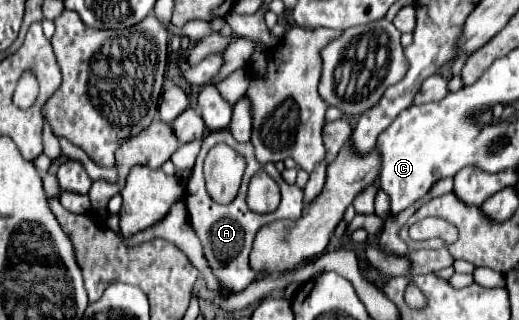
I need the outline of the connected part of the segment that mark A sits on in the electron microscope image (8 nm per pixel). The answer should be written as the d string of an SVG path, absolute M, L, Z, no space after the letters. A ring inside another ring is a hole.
M223 129L223 131L211 131L203 137L203 145L201 145L201 153L195 161L195 167L193 167L193 173L191 173L191 179L189 179L189 185L187 185L187 197L185 197L185 205L187 205L187 213L189 213L189 223L193 225L193 229L197 231L201 243L203 243L203 251L205 251L205 257L209 261L209 265L213 267L213 273L217 275L217 279L231 287L235 293L237 291L243 291L245 287L249 287L251 283L255 281L261 281L261 279L267 279L269 273L267 271L255 271L249 263L249 253L251 253L251 245L253 245L253 239L257 235L257 231L267 225L267 223L273 223L273 221L279 221L279 219L299 219L301 215L301 209L303 209L303 191L297 187L297 185L287 185L281 177L281 173L275 169L273 163L267 163L267 165L261 165L255 155L253 155L253 145L251 143L239 143L233 139L233 135ZM217 143L227 143L229 147L233 147L235 151L239 151L245 159L247 159L247 169L245 169L245 175L243 175L243 183L241 183L241 189L239 189L239 195L227 203L227 205L221 205L221 203L215 203L211 199L211 195L207 193L205 189L205 179L203 179L203 159L207 155L207 151L217 145ZM259 169L265 169L275 181L277 185L281 187L281 205L277 207L275 213L267 213L267 215L259 215L259 213L253 213L247 203L245 203L245 195L247 195L247 185L249 185L249 179L259 171Z

